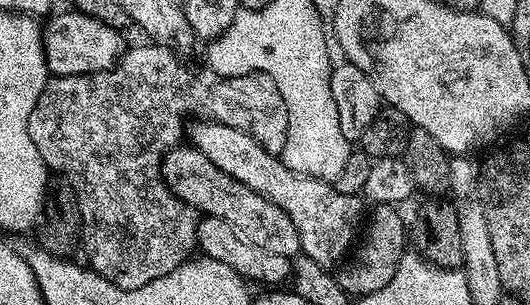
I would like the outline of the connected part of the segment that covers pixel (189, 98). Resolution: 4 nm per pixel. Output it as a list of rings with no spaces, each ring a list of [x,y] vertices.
[[[159,45],[147,46],[125,50],[120,62],[109,71],[49,78],[28,122],[30,141],[34,141],[49,172],[65,175],[67,186],[75,195],[82,224],[82,251],[88,254],[87,266],[122,289],[142,289],[142,285],[154,281],[152,275],[124,275],[124,227],[128,227],[128,235],[132,235],[136,207],[144,203],[148,191],[156,191],[150,189],[146,181],[152,179],[150,169],[146,165],[140,167],[138,161],[134,161],[134,153],[130,157],[130,147],[134,149],[134,141],[140,139],[138,129],[150,129],[150,123],[186,125],[184,111],[192,110],[201,120],[225,123],[255,135],[262,149],[272,155],[283,156],[288,136],[288,110],[282,101],[282,93],[278,93],[278,85],[274,85],[269,75],[257,73],[225,79],[207,69],[191,71],[175,50]]]

